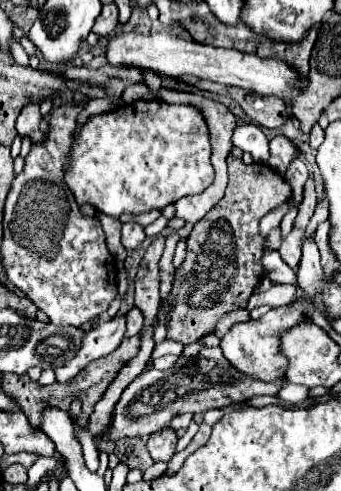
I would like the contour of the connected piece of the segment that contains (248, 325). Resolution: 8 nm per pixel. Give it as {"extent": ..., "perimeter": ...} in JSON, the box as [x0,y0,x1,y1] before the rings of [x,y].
{"extent":[220,302,308,382],"perimeter":[[[294,302],[292,306],[280,306],[280,308],[272,308],[268,314],[264,314],[260,320],[248,320],[244,324],[234,326],[220,342],[220,348],[224,352],[224,356],[228,358],[228,362],[232,366],[236,366],[240,372],[272,382],[280,376],[286,374],[286,358],[280,354],[278,348],[278,334],[292,328],[294,324],[298,324],[302,320],[302,316],[308,316],[306,308],[302,302]]]}

